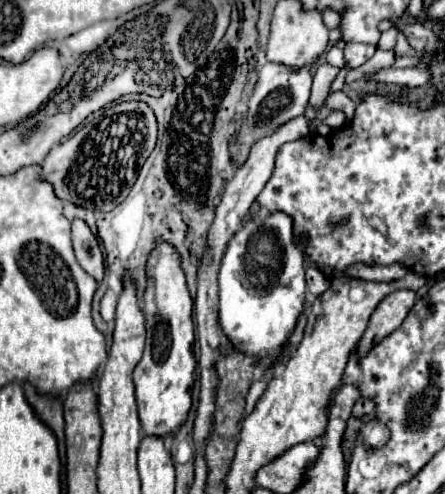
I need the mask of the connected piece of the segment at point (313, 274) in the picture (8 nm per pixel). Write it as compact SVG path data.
M307 265L305 267L305 279L307 279L307 289L313 297L319 297L331 283L329 277L325 277L315 265Z

